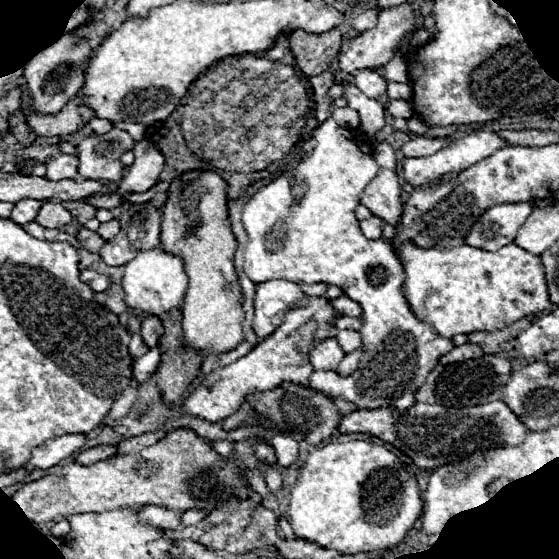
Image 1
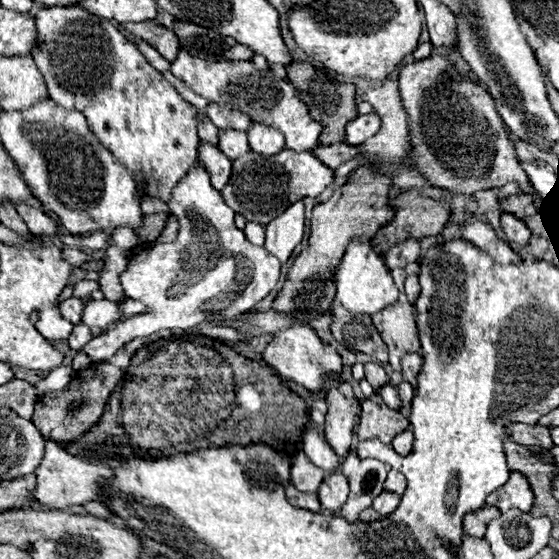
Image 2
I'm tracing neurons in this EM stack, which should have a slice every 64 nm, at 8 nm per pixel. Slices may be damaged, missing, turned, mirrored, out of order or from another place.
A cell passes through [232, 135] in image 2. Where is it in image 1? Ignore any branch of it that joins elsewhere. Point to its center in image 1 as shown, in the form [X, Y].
[348, 339]

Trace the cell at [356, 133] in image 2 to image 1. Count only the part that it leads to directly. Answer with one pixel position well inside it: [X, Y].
[265, 453]

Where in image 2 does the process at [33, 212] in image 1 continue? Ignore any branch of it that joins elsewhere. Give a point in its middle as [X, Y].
[404, 443]

